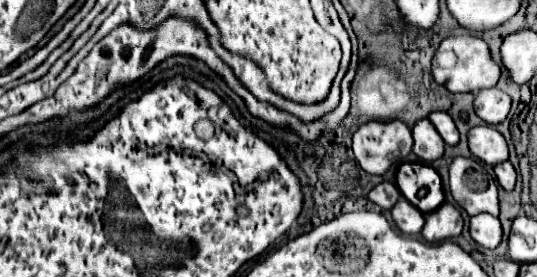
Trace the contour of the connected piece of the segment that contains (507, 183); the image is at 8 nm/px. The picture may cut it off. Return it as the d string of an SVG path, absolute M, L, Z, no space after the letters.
M504 162L504 164L494 166L494 174L496 174L496 178L498 178L498 184L500 184L506 192L510 192L510 190L514 188L514 184L516 184L516 172L514 172L514 166L512 166L510 162Z

